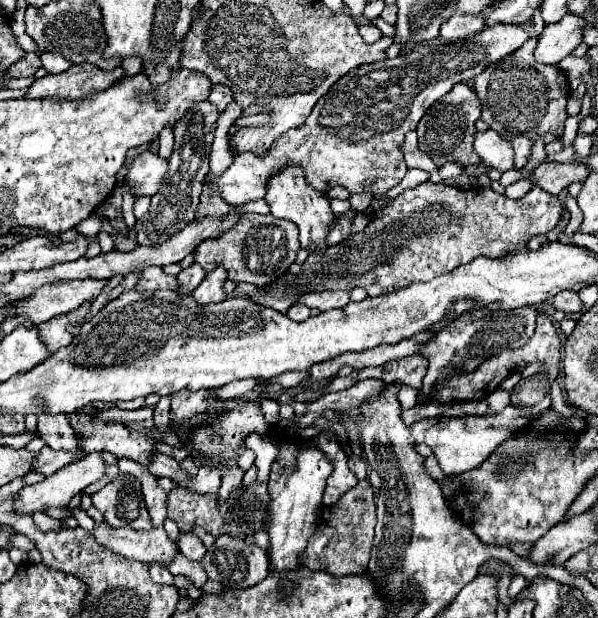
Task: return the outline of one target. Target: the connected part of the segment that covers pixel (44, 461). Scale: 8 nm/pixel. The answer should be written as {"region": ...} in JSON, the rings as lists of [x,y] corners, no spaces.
{"region":[[[44,445],[38,453],[36,453],[36,459],[34,459],[34,469],[36,473],[42,473],[42,475],[52,475],[56,473],[58,469],[66,467],[68,463],[80,459],[82,453],[78,451],[76,455],[72,453],[62,453],[62,451],[52,451],[48,445]]]}

